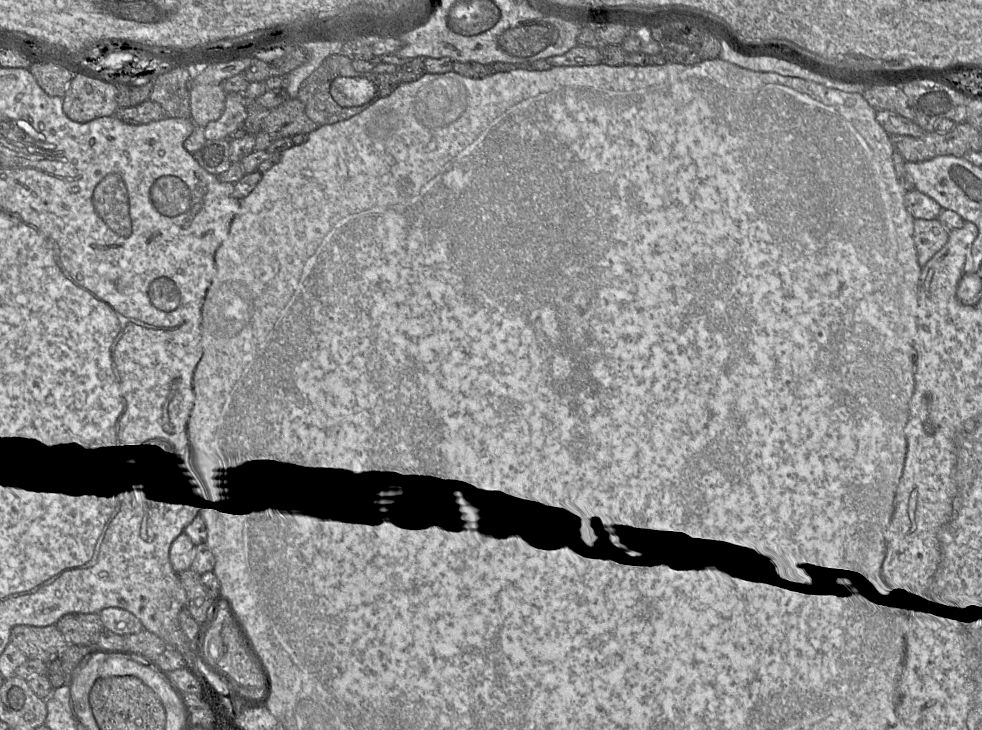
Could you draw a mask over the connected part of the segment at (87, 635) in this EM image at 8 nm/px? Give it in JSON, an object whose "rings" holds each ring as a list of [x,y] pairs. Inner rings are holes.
{"rings":[[[68,614],[55,624],[69,645],[93,646],[104,630],[99,614]]]}

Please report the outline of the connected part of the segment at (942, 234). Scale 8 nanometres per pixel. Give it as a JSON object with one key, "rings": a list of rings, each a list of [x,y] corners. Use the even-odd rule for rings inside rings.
{"rings":[[[937,218],[914,220],[914,242],[922,268],[947,243],[949,232]]]}

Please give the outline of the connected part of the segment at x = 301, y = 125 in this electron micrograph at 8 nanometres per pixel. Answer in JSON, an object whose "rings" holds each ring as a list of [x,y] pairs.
{"rings":[[[289,98],[275,109],[270,110],[263,130],[272,137],[279,138],[299,133],[309,134],[317,127],[320,125],[306,115],[304,104],[298,98]]]}

